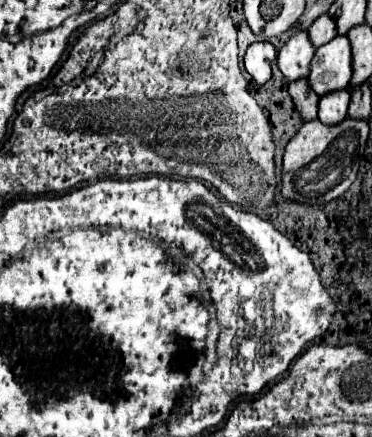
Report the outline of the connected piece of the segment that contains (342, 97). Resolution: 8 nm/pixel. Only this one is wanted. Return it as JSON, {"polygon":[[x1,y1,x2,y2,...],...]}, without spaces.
{"polygon":[[340,90,340,92,332,92,328,96,320,96,318,100,318,118,324,124,340,124,346,118,346,110,348,110,348,102,350,102,350,92,348,90]]}

